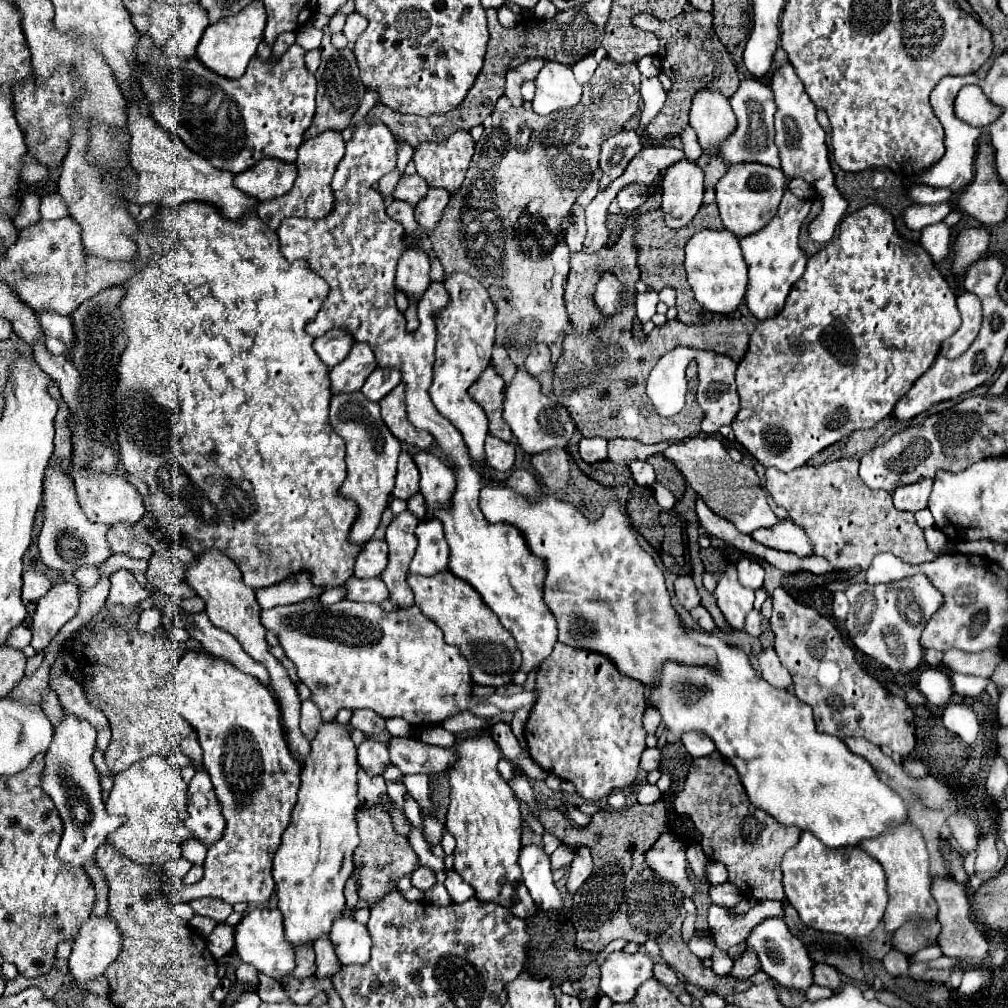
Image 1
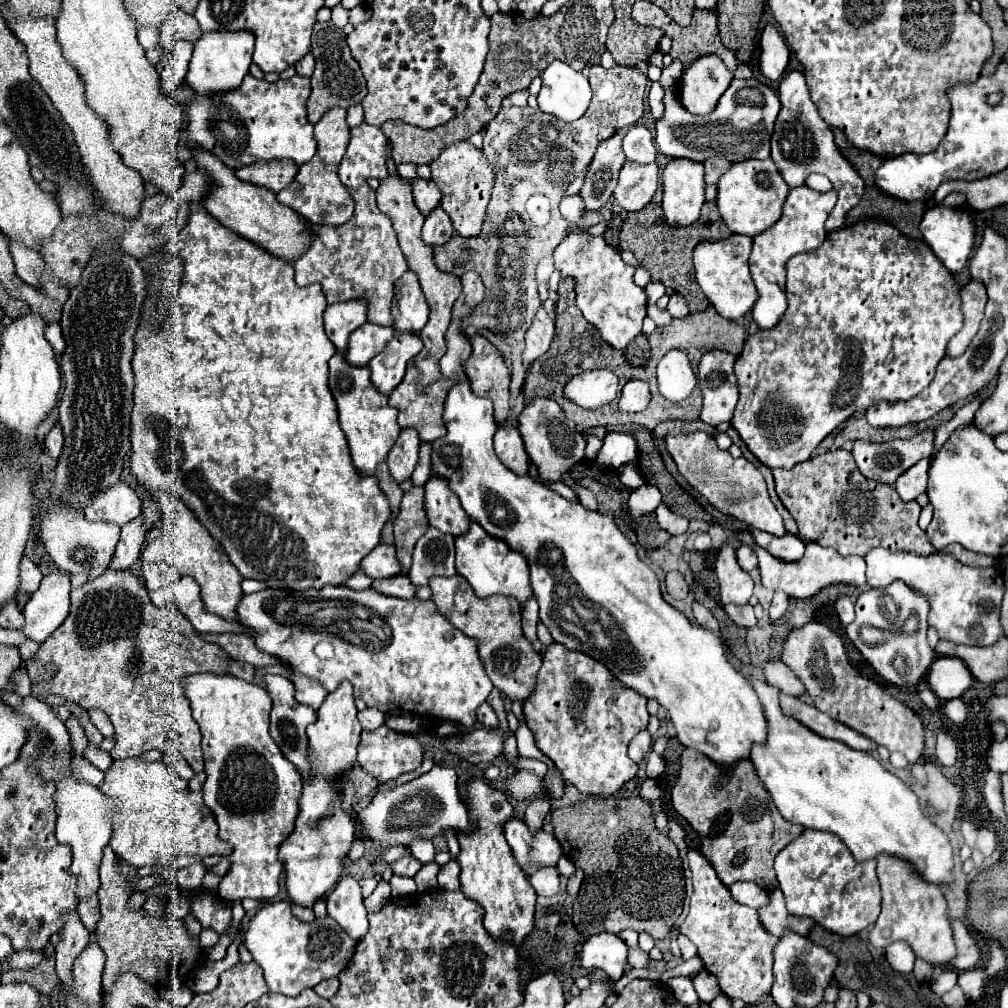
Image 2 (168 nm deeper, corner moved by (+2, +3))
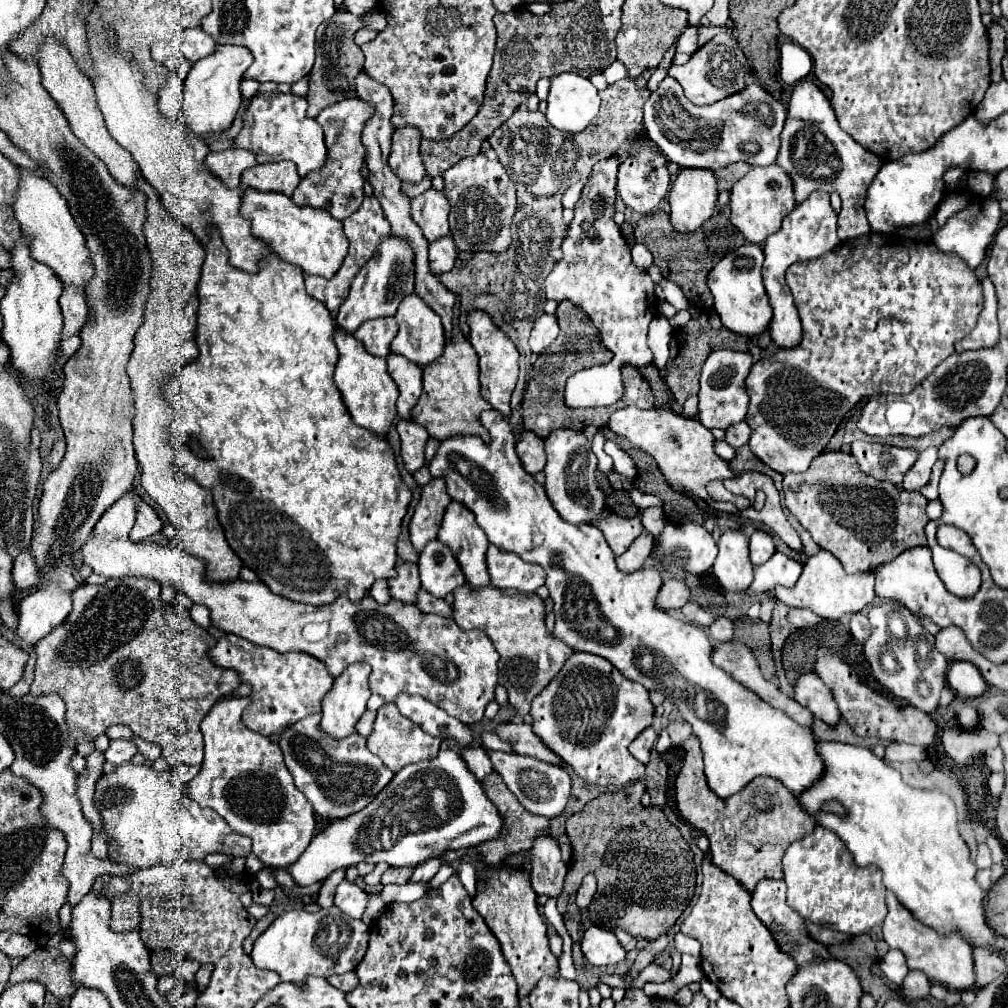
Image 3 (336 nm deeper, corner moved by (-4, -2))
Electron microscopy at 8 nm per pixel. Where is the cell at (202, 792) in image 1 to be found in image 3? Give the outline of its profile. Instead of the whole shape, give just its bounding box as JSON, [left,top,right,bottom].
[171,765,199,785]

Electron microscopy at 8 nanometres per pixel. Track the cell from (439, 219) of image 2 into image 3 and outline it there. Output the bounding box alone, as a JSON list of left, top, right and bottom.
[429,237,457,275]

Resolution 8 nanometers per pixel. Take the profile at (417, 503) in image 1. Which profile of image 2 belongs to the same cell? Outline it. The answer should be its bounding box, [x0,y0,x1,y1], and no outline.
[411,444,431,486]

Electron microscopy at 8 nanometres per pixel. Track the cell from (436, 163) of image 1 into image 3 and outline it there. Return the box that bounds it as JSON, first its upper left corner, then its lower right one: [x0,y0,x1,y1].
[443,155,517,253]

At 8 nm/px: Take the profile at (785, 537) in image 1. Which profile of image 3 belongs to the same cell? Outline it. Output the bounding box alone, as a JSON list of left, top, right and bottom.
[745,553,803,597]

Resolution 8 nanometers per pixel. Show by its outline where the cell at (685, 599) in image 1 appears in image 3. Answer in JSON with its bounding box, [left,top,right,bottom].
[657,579,689,611]

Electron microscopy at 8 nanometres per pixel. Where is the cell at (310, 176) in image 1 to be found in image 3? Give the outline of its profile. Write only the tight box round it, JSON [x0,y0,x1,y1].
[293,97,373,221]

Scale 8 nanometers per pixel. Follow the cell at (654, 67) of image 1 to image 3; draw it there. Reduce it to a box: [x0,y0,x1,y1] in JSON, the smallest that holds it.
[643,77,787,171]

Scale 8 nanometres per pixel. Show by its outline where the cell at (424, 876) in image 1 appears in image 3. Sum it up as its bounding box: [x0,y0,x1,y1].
[381,867,413,885]

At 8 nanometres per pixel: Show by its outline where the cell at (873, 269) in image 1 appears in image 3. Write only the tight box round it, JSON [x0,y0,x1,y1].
[747,233,983,473]

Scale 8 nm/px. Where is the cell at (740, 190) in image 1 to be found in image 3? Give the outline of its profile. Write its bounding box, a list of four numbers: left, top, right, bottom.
[731,163,795,245]

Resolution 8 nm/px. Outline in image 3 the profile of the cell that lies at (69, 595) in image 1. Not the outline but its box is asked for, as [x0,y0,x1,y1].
[15,583,71,645]

